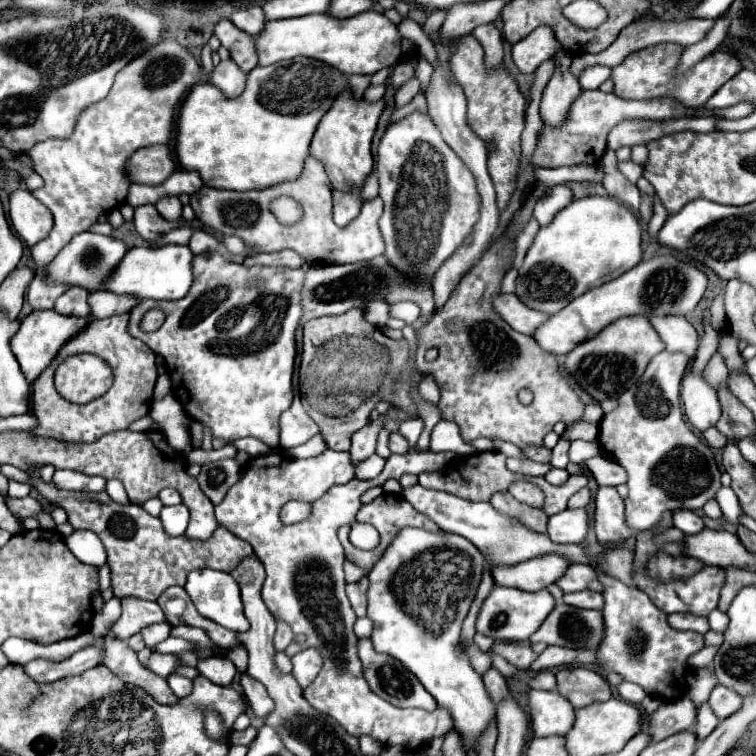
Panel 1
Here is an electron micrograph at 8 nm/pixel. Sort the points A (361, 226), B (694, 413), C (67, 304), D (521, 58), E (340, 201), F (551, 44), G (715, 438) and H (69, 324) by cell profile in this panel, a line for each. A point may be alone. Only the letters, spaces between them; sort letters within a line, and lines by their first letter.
A
B
C
D F
E
G
H

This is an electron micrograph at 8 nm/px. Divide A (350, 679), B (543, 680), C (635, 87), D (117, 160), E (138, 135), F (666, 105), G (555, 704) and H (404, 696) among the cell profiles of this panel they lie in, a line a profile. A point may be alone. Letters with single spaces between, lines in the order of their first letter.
A
B
C
D E
F
G
H

